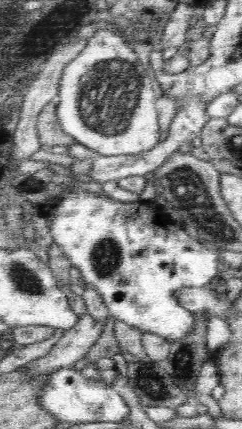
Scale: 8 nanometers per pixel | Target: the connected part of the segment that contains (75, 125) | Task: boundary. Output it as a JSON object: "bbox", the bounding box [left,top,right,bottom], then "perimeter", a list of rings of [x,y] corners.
{"bbox":[56,29,161,155],"perimeter":[[[97,29],[81,53],[63,69],[56,93],[59,97],[56,109],[58,122],[75,143],[83,144],[96,155],[135,155],[149,151],[160,142],[161,135],[159,114],[155,107],[157,98],[151,83],[147,69],[124,38],[108,29]]]}

